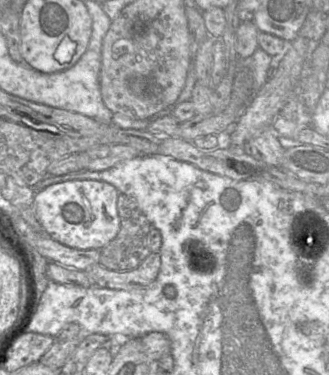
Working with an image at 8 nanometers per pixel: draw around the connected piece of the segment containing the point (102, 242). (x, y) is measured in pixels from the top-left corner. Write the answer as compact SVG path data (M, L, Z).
M68 180L36 191L34 208L45 232L54 240L76 249L101 249L119 233L118 189L101 180Z

